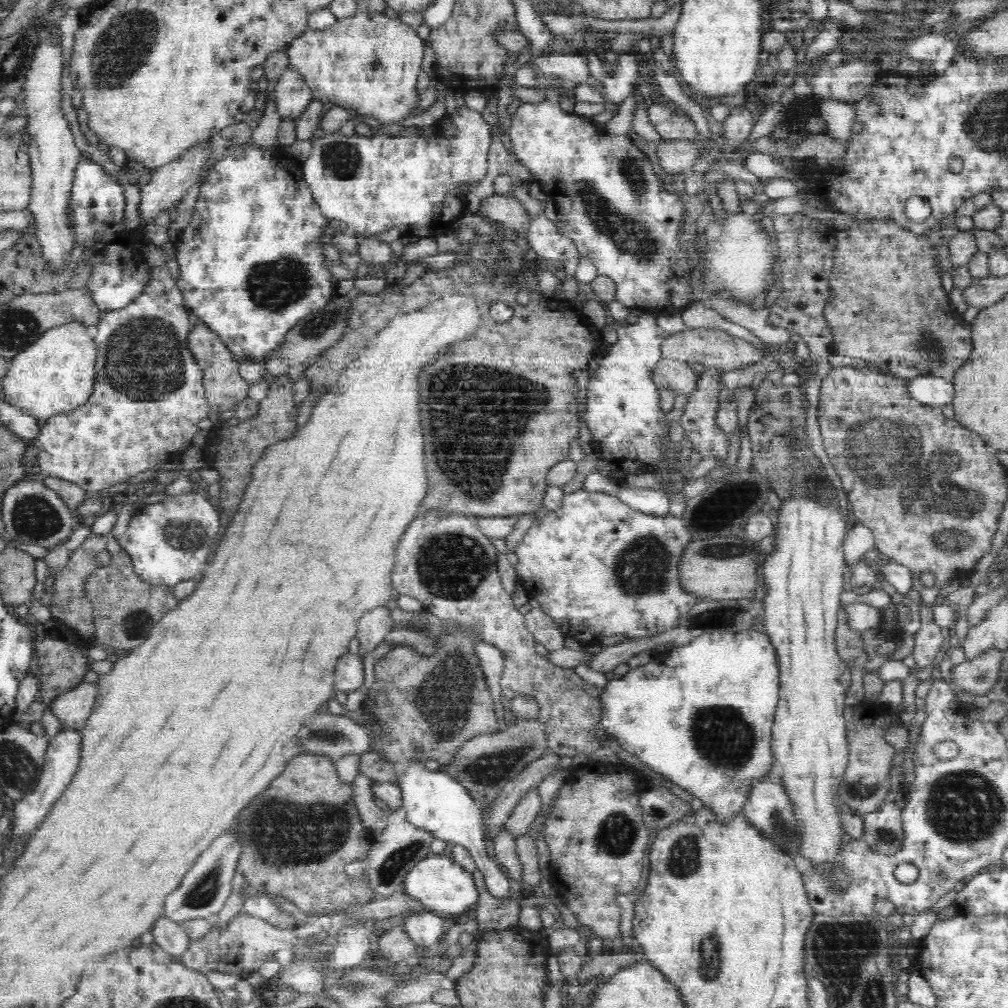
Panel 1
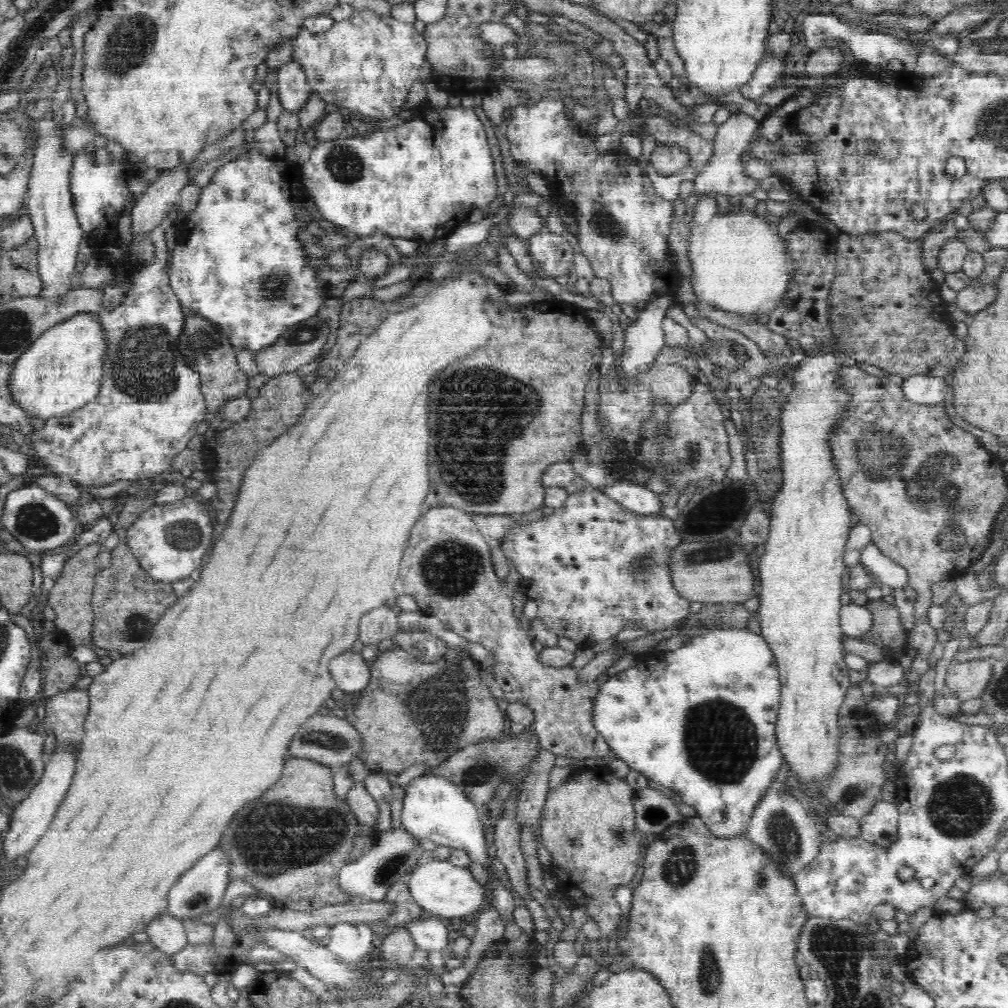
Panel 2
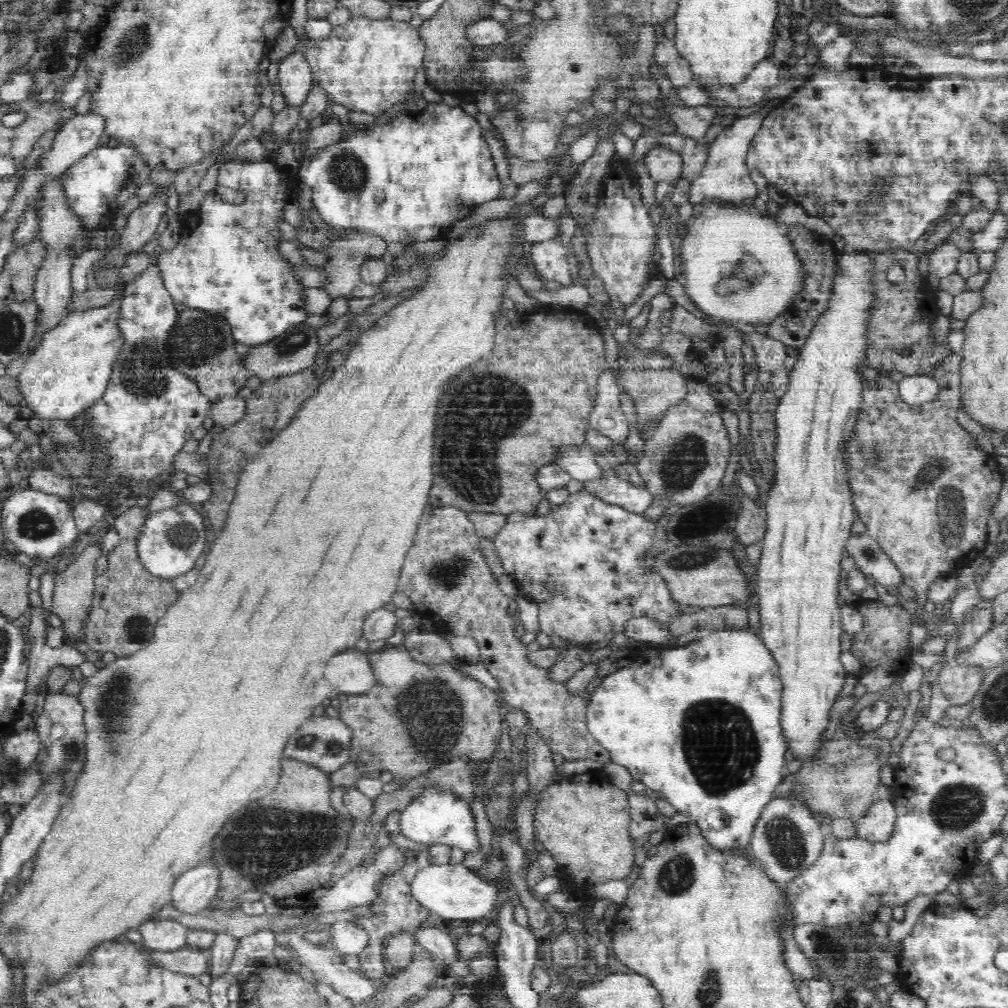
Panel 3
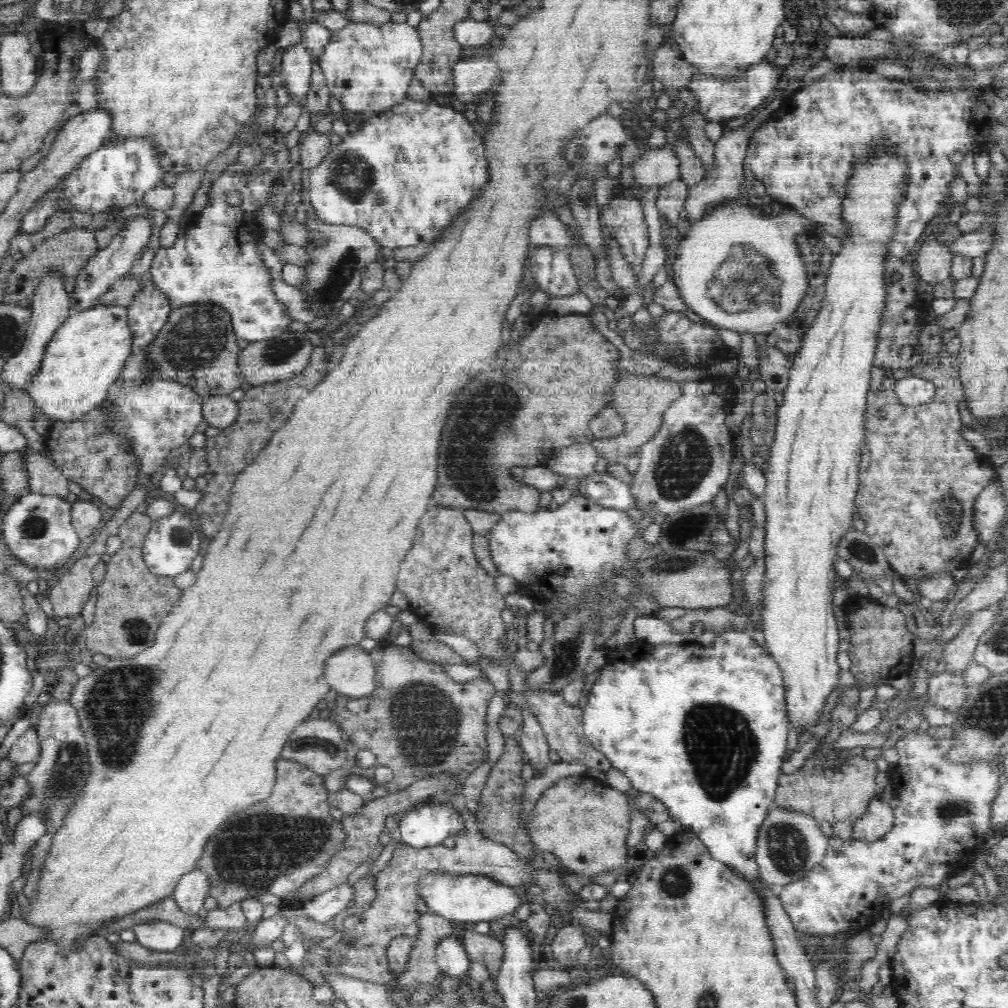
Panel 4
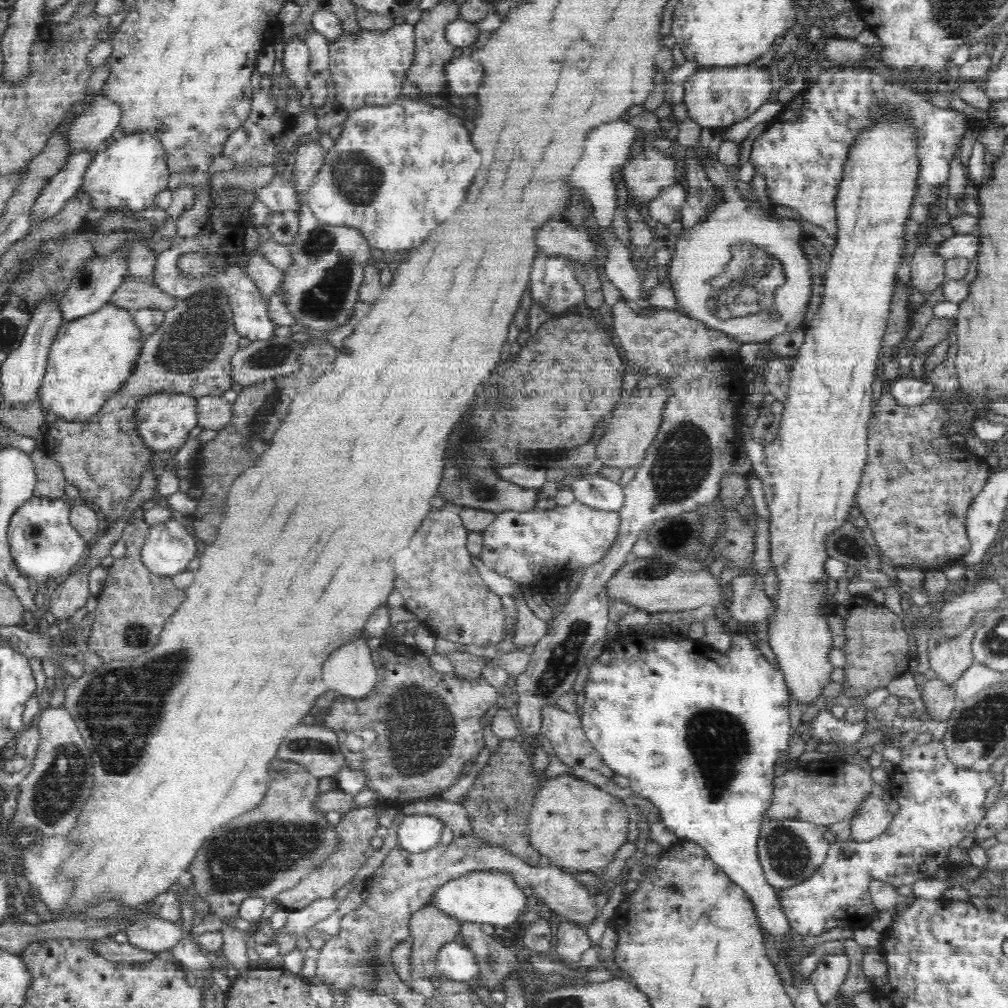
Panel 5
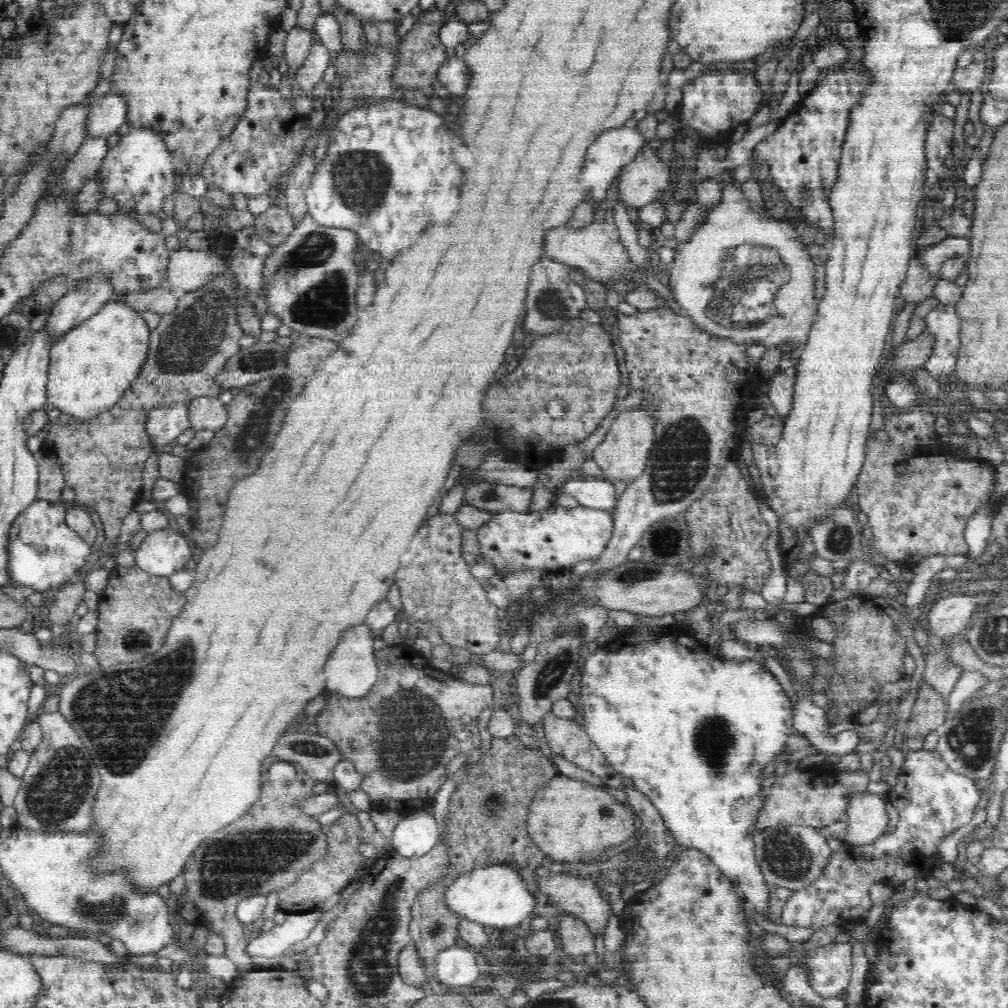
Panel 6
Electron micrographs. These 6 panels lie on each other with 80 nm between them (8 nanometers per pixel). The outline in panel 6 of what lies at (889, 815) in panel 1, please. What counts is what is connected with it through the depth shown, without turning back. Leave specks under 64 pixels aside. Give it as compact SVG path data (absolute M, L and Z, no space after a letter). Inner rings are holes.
M868 791L852 796L847 813L847 833L843 842L870 844L885 834L889 819L886 814L886 800L880 796Z

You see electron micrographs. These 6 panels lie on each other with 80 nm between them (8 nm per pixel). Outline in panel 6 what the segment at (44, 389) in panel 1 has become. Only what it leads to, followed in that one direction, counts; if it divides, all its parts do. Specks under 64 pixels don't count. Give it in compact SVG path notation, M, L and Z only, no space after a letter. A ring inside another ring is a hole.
M116 299L56 339L50 349L45 396L47 408L58 408L80 422L100 413L120 400L120 392L140 374L148 352L150 330L144 319Z

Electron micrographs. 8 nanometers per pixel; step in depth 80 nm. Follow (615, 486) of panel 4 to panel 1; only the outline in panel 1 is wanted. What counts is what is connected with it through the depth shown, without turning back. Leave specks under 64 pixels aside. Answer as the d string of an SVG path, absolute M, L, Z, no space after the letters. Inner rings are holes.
M624 487L617 492L617 497L630 508L651 515L668 515L670 499L666 493L654 488Z

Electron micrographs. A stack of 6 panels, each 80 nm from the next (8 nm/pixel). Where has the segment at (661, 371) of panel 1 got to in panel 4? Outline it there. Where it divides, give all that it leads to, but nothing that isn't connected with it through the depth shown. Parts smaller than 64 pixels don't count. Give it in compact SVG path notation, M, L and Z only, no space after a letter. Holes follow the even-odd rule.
M616 364L614 367L618 369L618 382L616 382L613 387L613 407L624 421L624 431L621 434L608 438L596 439L593 437L590 443L597 451L598 457L606 459L610 464L618 463L626 465L628 459L633 456L633 454L639 455L641 447L643 446L642 444L646 444L648 440L652 440L657 429L661 426L665 410L682 394L682 391L679 387L680 382L658 379L655 377L655 374L650 374L649 376L630 374L620 364Z

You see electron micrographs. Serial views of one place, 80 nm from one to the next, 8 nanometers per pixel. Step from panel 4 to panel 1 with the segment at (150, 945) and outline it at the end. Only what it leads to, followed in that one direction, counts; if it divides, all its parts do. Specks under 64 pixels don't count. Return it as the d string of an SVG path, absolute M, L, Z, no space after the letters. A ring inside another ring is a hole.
M164 916L155 920L154 924L155 927L151 930L154 942L173 957L179 957L190 946L190 937L182 929L181 923Z

